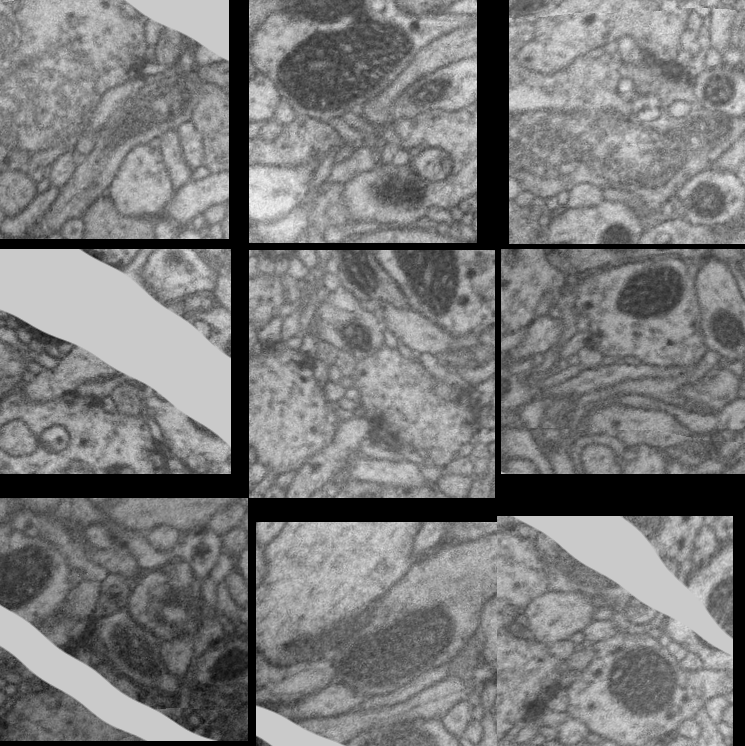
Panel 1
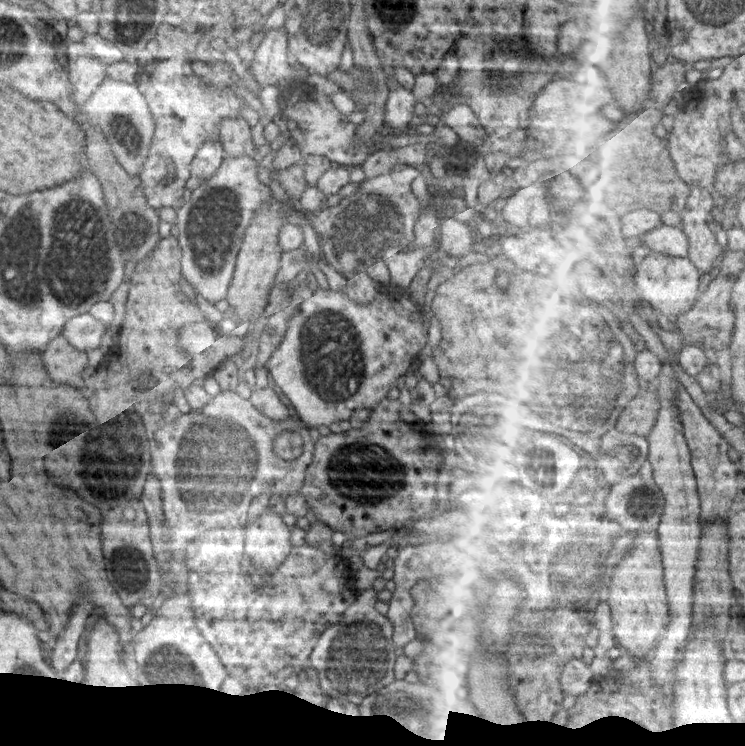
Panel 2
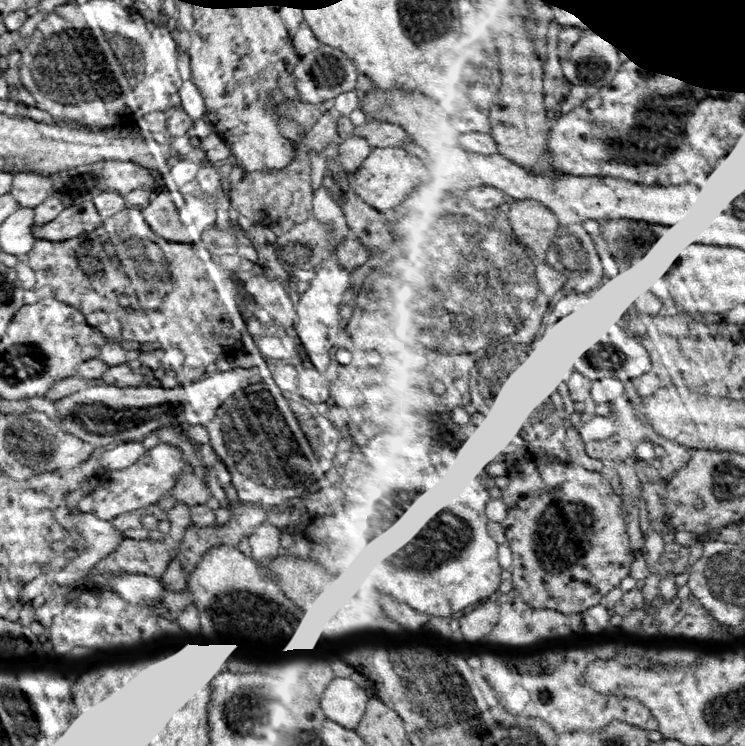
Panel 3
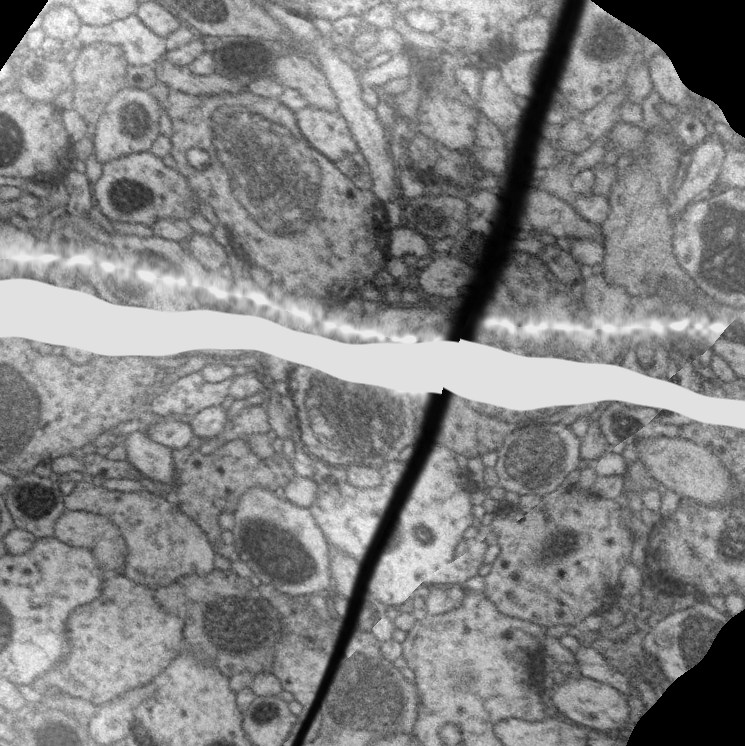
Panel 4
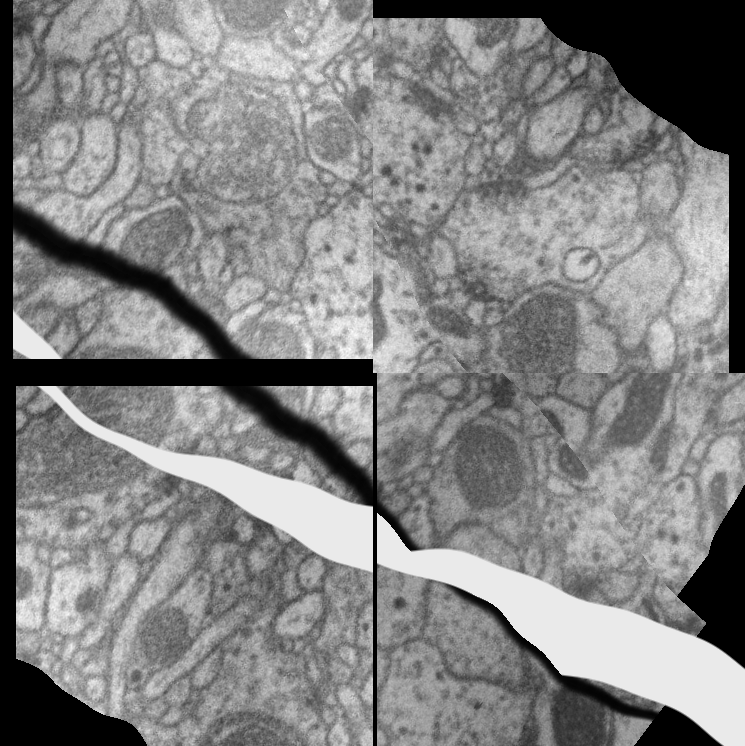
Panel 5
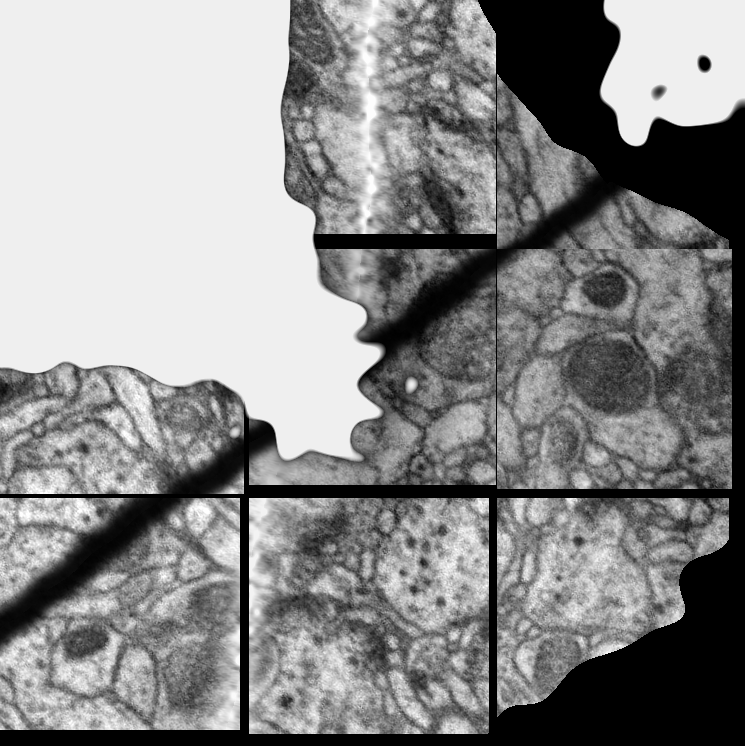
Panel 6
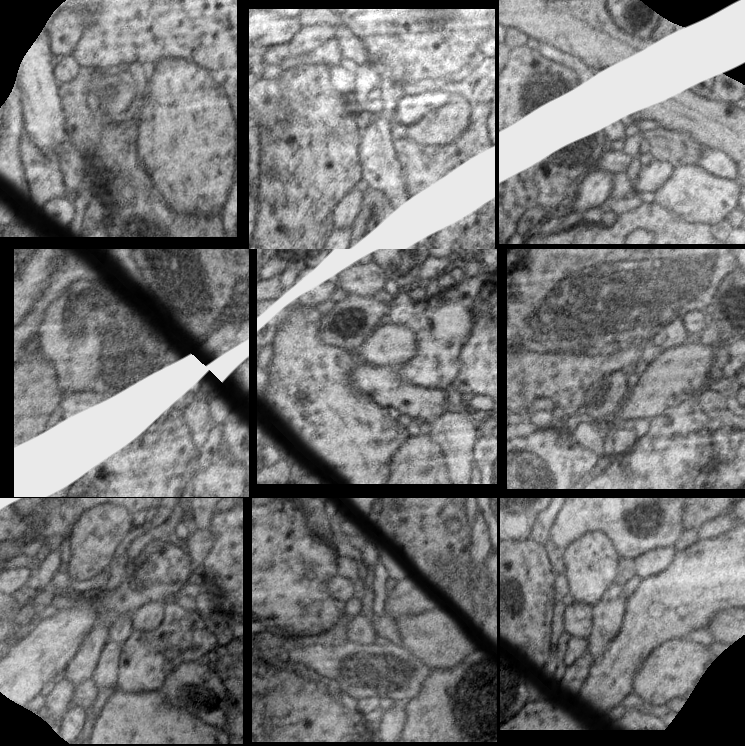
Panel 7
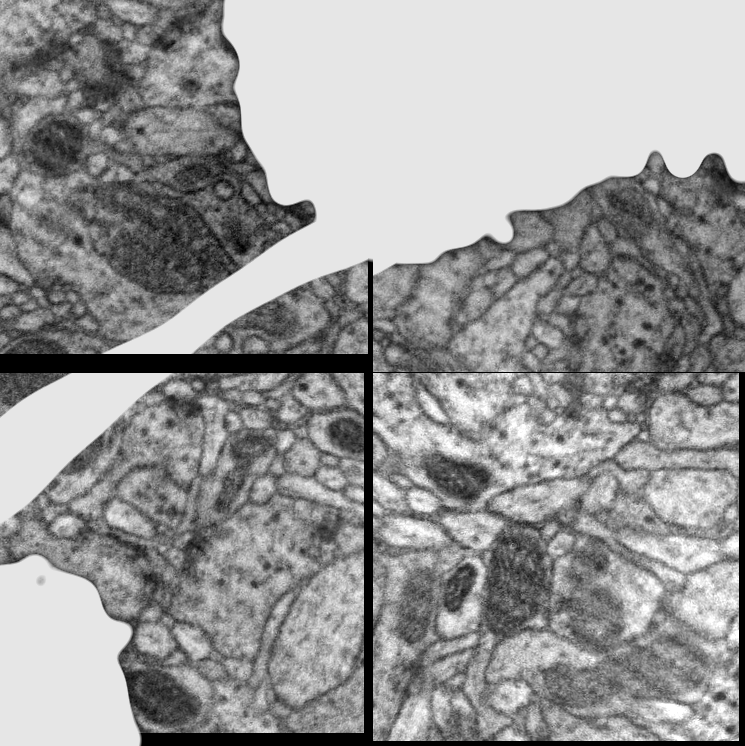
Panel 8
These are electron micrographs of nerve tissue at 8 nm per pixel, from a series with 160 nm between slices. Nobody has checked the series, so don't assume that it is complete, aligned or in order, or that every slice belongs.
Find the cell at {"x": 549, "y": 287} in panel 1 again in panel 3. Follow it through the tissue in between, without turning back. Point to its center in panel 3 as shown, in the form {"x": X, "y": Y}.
{"x": 153, "y": 474}

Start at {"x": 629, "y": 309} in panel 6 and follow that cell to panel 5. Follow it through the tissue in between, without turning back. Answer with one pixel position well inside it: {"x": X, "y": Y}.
{"x": 171, "y": 47}

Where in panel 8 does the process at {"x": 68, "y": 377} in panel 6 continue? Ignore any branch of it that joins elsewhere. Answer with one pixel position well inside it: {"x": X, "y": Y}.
{"x": 118, "y": 514}

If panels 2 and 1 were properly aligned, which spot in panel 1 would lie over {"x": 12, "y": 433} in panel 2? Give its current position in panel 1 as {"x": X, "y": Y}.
{"x": 406, "y": 583}

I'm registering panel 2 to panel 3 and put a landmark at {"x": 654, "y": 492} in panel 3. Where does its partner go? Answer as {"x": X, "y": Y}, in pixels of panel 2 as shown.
{"x": 436, "y": 557}

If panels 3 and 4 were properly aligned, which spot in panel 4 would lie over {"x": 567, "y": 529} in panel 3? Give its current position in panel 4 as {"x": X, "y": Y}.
{"x": 555, "y": 549}

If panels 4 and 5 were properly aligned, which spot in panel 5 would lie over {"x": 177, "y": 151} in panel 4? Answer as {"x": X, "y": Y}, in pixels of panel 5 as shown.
{"x": 59, "y": 543}

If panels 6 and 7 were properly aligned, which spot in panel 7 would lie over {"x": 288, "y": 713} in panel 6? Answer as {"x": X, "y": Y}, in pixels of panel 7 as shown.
{"x": 71, "y": 406}

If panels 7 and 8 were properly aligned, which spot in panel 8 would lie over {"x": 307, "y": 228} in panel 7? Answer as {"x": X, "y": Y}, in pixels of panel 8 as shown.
{"x": 282, "y": 517}

